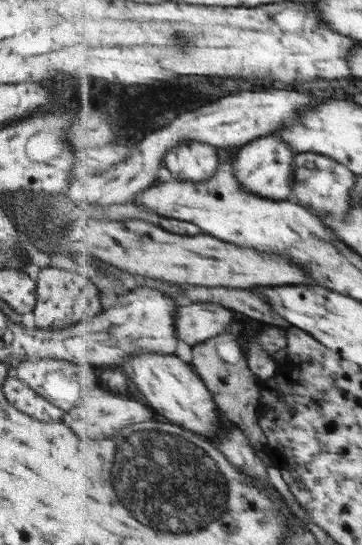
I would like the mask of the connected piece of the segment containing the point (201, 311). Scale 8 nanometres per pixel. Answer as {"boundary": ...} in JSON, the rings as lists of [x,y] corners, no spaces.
{"boundary":[[[196,303],[176,309],[176,325],[180,325],[179,337],[192,348],[208,339],[224,334],[234,322],[234,310],[218,307],[214,303]]]}

